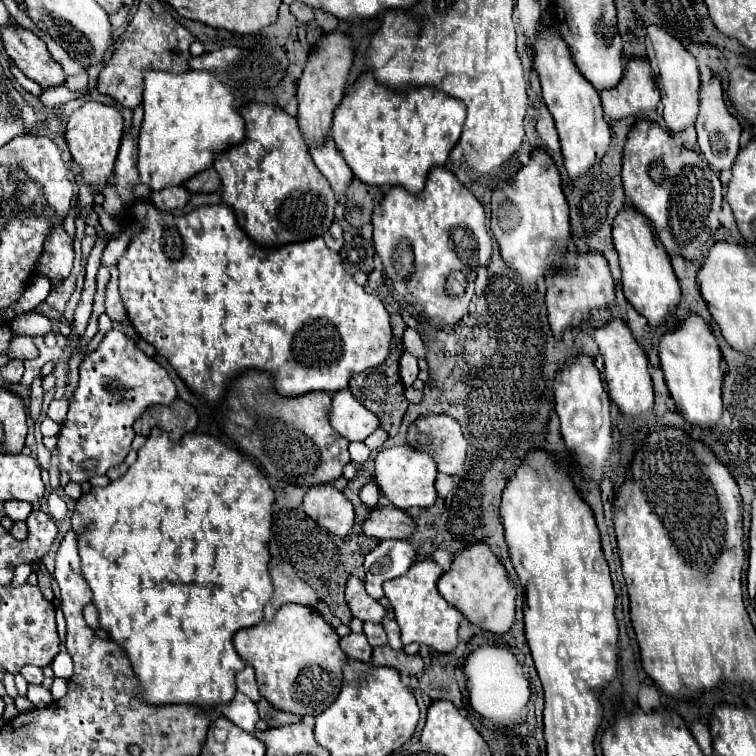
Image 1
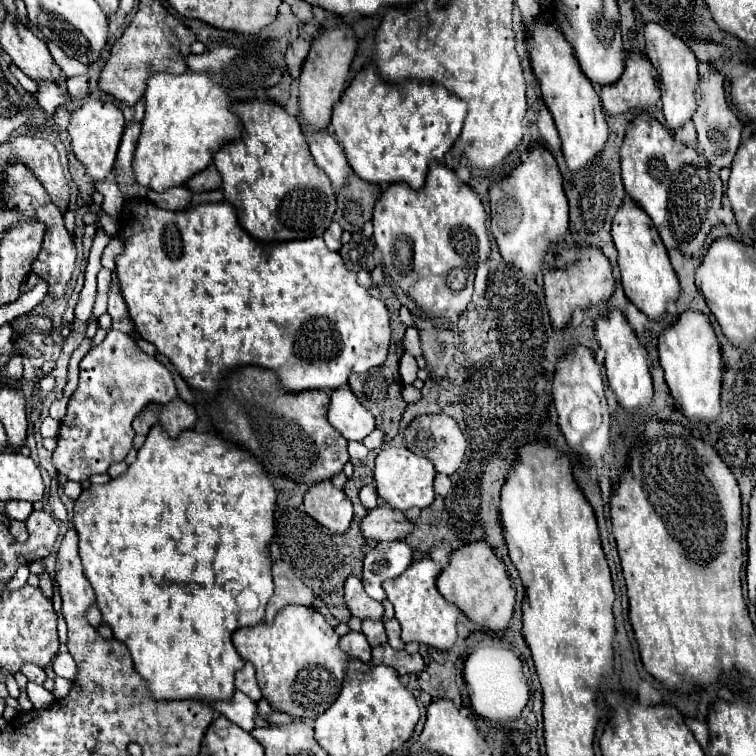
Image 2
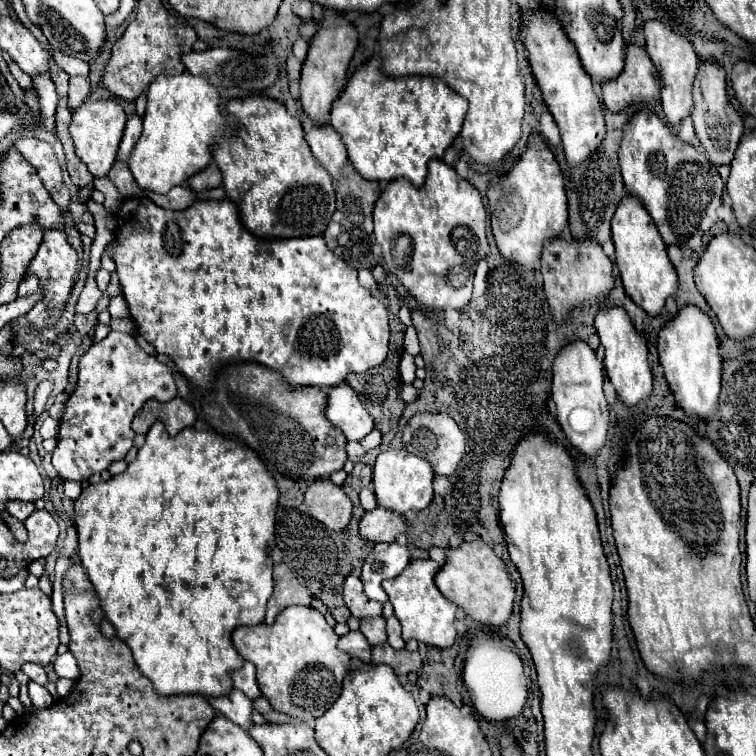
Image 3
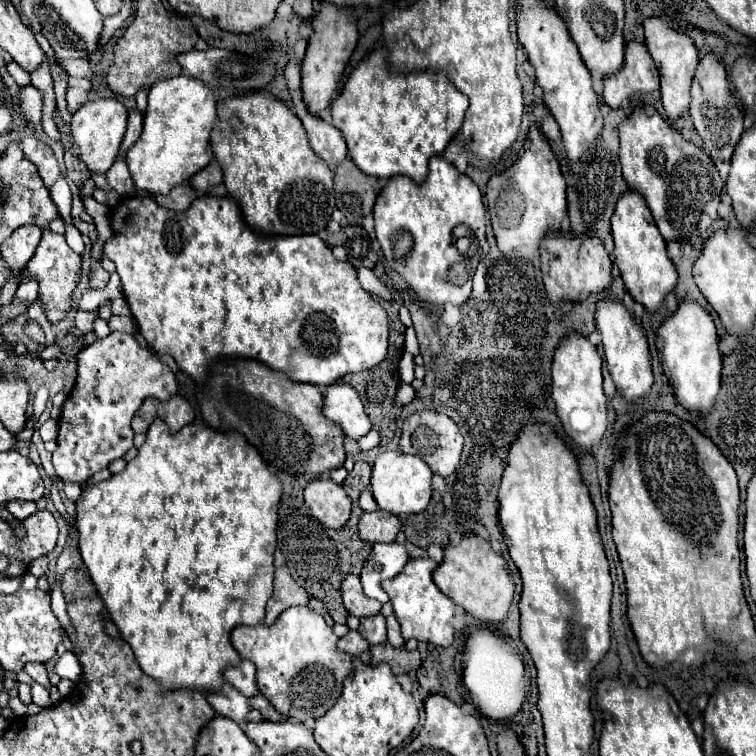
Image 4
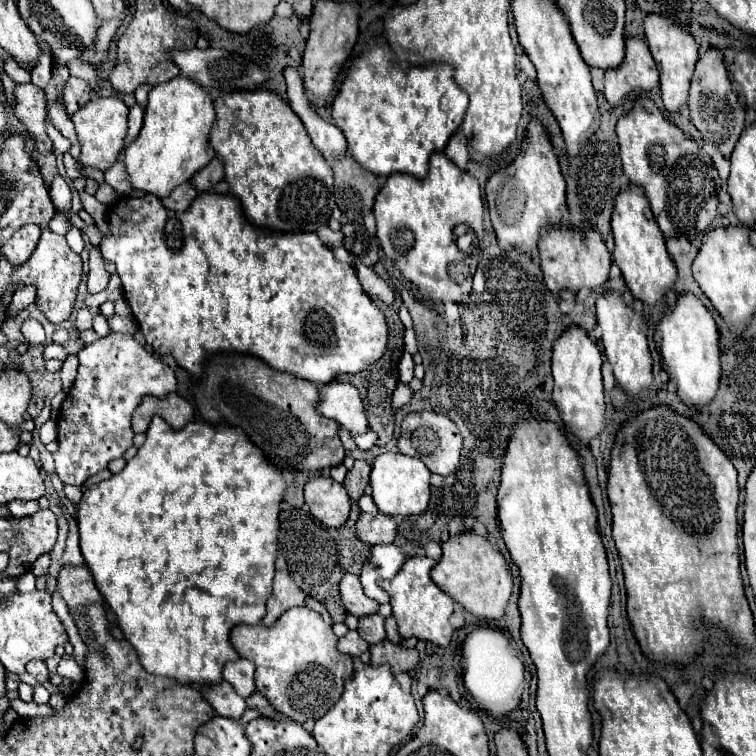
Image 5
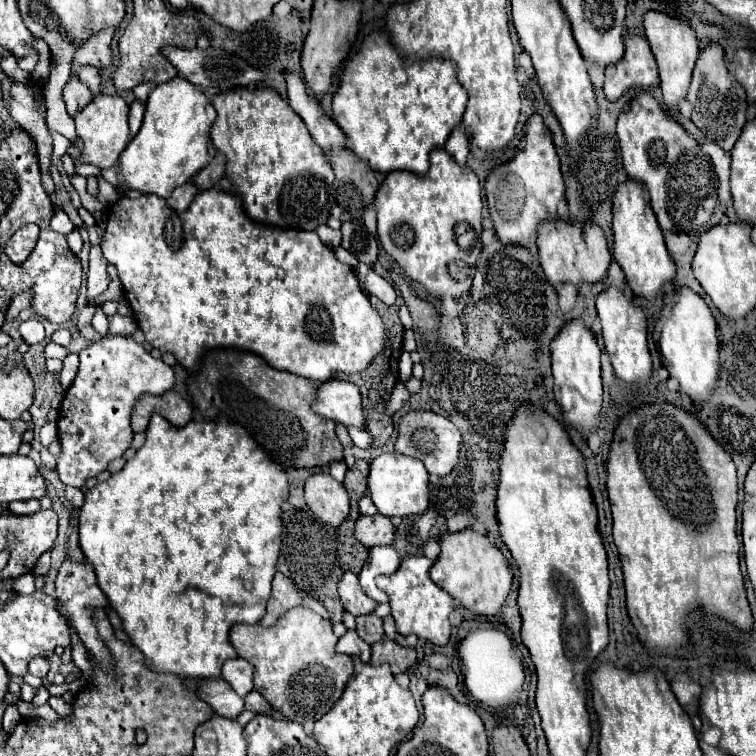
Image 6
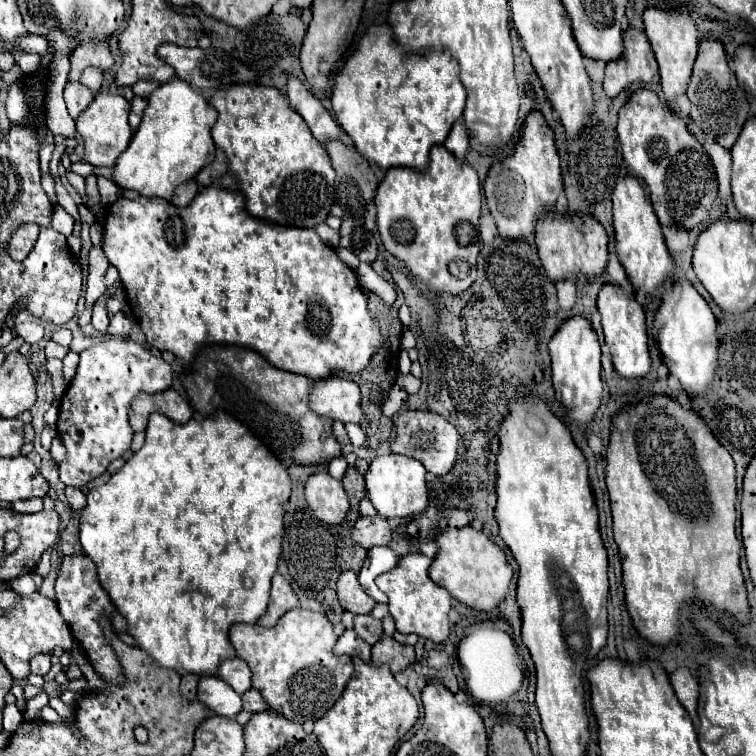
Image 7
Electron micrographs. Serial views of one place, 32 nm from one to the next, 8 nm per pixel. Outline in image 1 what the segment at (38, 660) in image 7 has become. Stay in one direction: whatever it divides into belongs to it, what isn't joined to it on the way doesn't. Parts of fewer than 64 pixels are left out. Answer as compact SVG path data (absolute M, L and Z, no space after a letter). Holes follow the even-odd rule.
M24 666L20 670L20 674L26 678L28 684L42 684L42 680L44 680L42 668L38 668L38 666Z

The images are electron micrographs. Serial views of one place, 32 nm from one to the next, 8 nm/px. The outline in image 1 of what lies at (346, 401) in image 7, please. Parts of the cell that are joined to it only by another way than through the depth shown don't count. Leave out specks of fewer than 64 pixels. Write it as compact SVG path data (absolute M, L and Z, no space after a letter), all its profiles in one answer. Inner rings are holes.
M346 388L332 396L330 424L346 440L364 442L380 426L380 420L376 414L366 410L356 398L352 398L350 390Z

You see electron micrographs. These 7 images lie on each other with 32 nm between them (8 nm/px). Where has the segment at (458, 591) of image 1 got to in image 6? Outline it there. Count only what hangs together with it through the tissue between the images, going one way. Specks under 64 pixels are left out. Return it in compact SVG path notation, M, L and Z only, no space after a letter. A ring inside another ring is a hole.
M470 528L448 534L440 540L440 548L442 552L430 568L430 578L436 582L436 586L446 590L454 600L458 600L476 616L500 616L512 586L512 572L508 570L508 562L502 552L490 544L486 536L480 536Z

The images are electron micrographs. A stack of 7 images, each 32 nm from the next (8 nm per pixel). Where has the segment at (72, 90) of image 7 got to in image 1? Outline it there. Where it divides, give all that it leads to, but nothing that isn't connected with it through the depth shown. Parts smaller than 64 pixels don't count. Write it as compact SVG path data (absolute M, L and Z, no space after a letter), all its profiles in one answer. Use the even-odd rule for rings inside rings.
M80 72L80 74L76 74L76 76L68 76L66 86L68 86L70 90L78 90L78 92L86 90L86 88L88 88L88 74L86 74L86 72Z

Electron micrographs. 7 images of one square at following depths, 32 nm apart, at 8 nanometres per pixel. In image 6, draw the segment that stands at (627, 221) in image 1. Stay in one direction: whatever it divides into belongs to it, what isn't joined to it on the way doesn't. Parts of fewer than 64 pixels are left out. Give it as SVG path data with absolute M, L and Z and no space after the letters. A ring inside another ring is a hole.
M624 182L618 186L614 194L614 260L624 270L626 282L630 284L634 296L656 300L662 294L662 288L674 280L676 276L676 264L672 262L666 244L664 234L656 222L656 216L650 208L650 200L644 192L644 188L638 182Z

